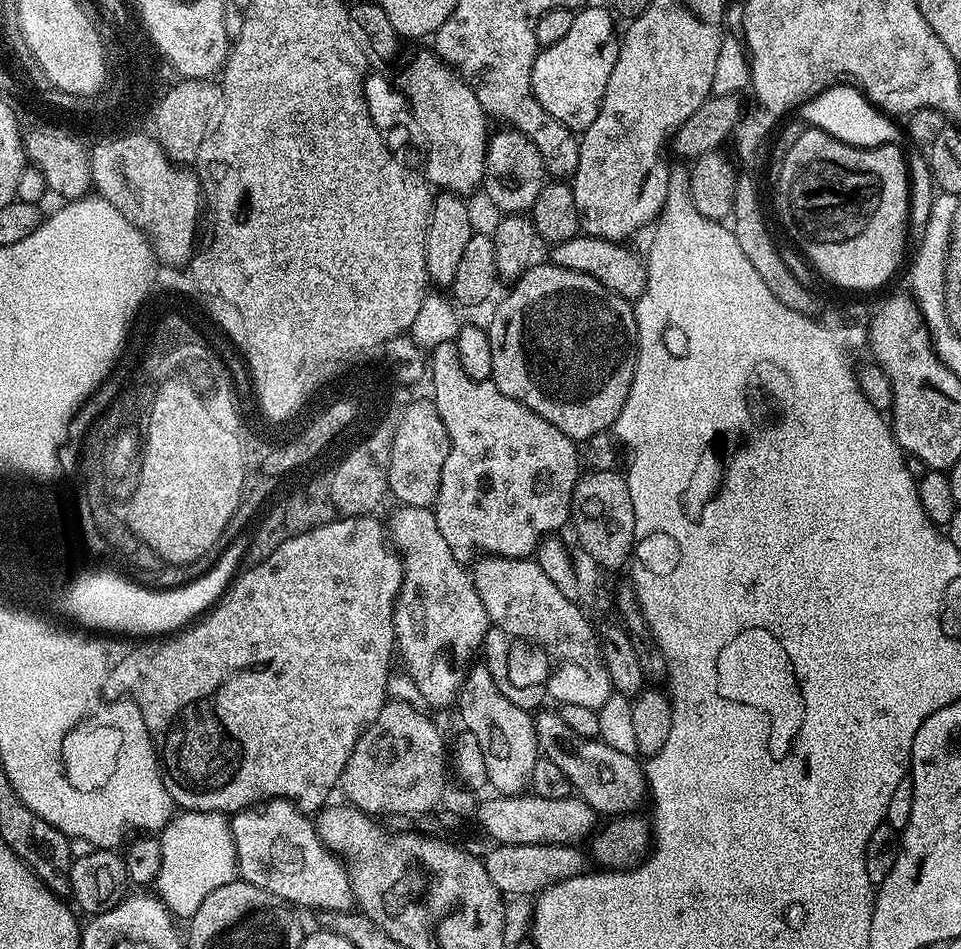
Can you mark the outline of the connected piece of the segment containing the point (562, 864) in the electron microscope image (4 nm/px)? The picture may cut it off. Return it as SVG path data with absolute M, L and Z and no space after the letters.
M502 844L495 845L483 857L484 869L499 891L511 896L535 897L552 884L589 871L590 860L583 847L574 844Z

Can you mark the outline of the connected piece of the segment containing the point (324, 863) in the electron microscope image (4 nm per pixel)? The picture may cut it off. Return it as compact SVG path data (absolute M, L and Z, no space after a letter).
M273 798L251 808L243 808L231 817L230 823L236 847L239 879L266 890L283 903L297 909L321 908L324 914L335 914L347 912L353 907L352 881L348 879L348 869L344 861L322 843L320 835L316 832L313 817L301 812L291 800Z

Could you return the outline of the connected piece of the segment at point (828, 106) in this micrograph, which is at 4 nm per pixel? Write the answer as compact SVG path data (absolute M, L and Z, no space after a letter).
M834 84L824 89L814 99L801 105L800 116L809 127L822 129L832 137L859 148L877 148L878 145L899 141L896 122L850 84Z

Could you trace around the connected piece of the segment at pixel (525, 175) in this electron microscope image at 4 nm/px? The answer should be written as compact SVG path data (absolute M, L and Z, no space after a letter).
M501 127L501 132L493 131L488 137L488 153L484 167L482 192L492 199L492 204L500 214L524 214L532 209L538 194L542 194L546 183L546 169L538 146L526 138L516 128Z

